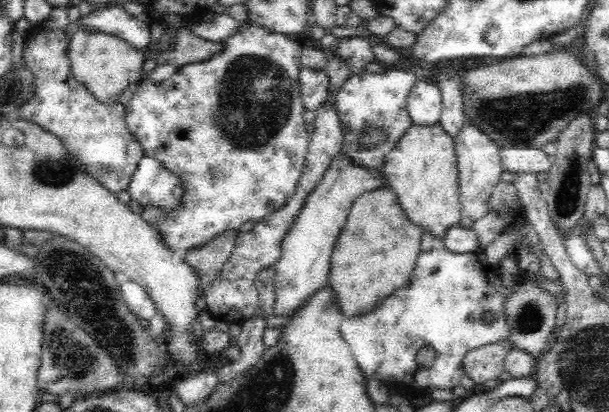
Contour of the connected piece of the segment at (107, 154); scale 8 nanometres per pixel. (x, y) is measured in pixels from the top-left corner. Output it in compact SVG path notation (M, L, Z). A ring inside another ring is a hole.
M49 19L37 25L31 25L27 37L25 37L25 45L23 45L23 63L27 67L27 71L33 75L33 93L31 97L21 103L21 107L17 109L17 119L19 121L27 121L33 123L37 127L41 127L43 131L53 133L55 137L59 137L65 153L69 159L73 159L75 163L79 163L83 167L83 171L91 177L97 179L97 183L101 183L107 191L111 191L111 195L119 197L121 191L127 191L131 185L131 179L141 163L143 157L147 157L143 153L143 147L139 143L137 137L131 135L129 125L127 125L127 105L123 103L101 103L97 101L89 89L85 85L81 85L75 75L71 73L71 59L69 59L69 41L71 37L67 37L65 33L67 29L59 29L59 27L49 27Z

